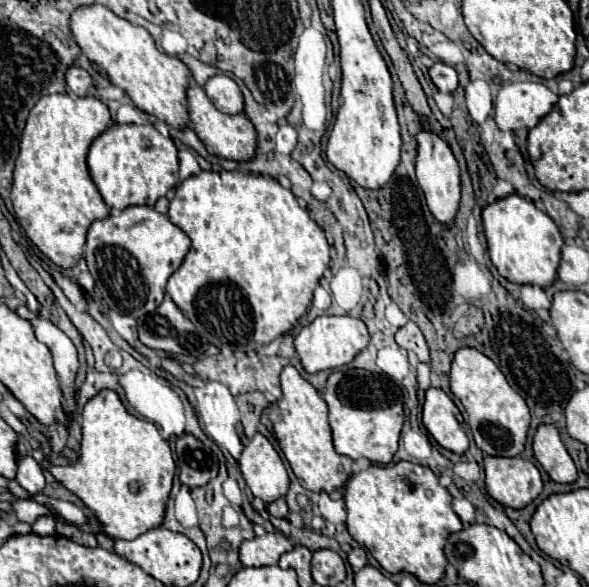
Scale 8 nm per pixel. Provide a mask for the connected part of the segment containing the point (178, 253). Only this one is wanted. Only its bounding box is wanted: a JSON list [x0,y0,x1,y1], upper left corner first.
[85,206,189,318]

